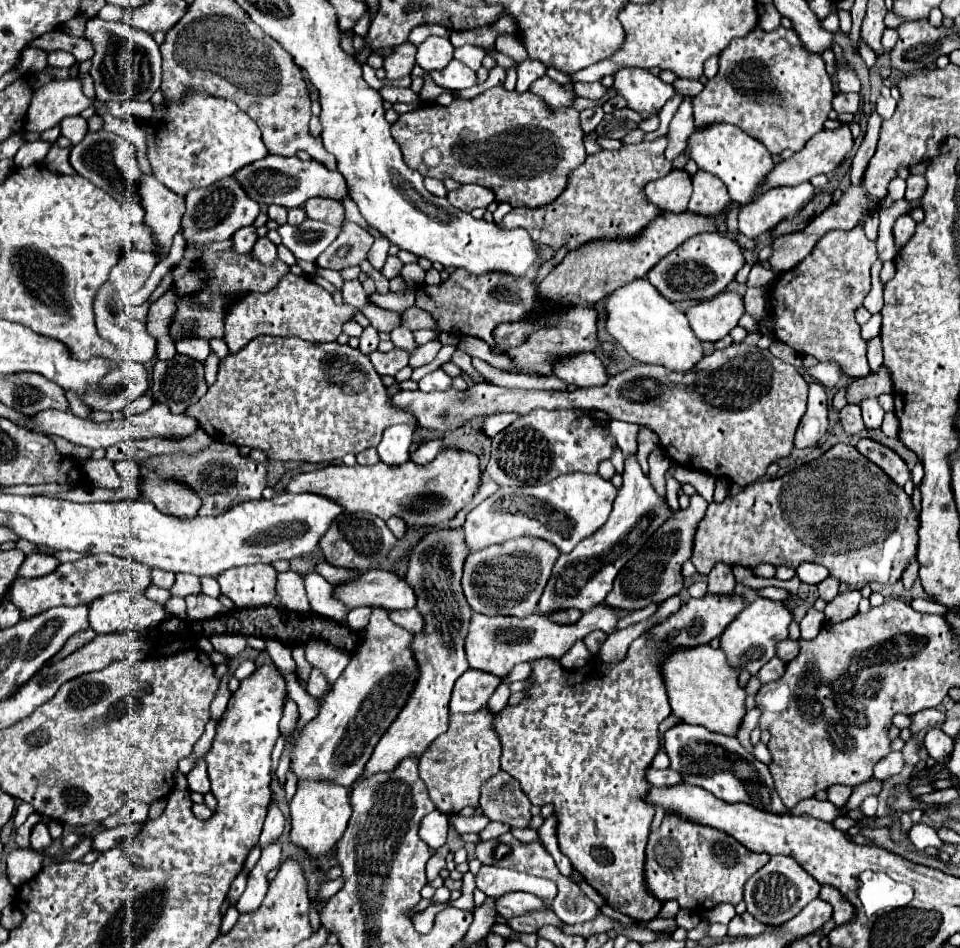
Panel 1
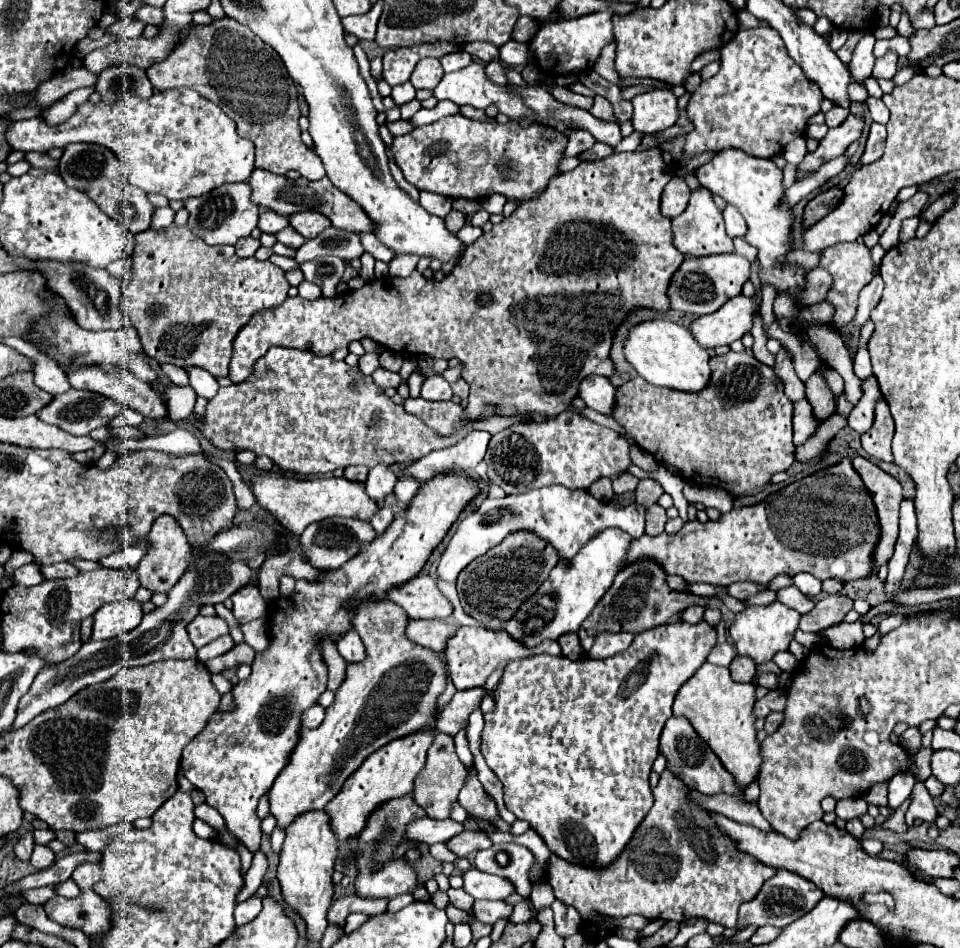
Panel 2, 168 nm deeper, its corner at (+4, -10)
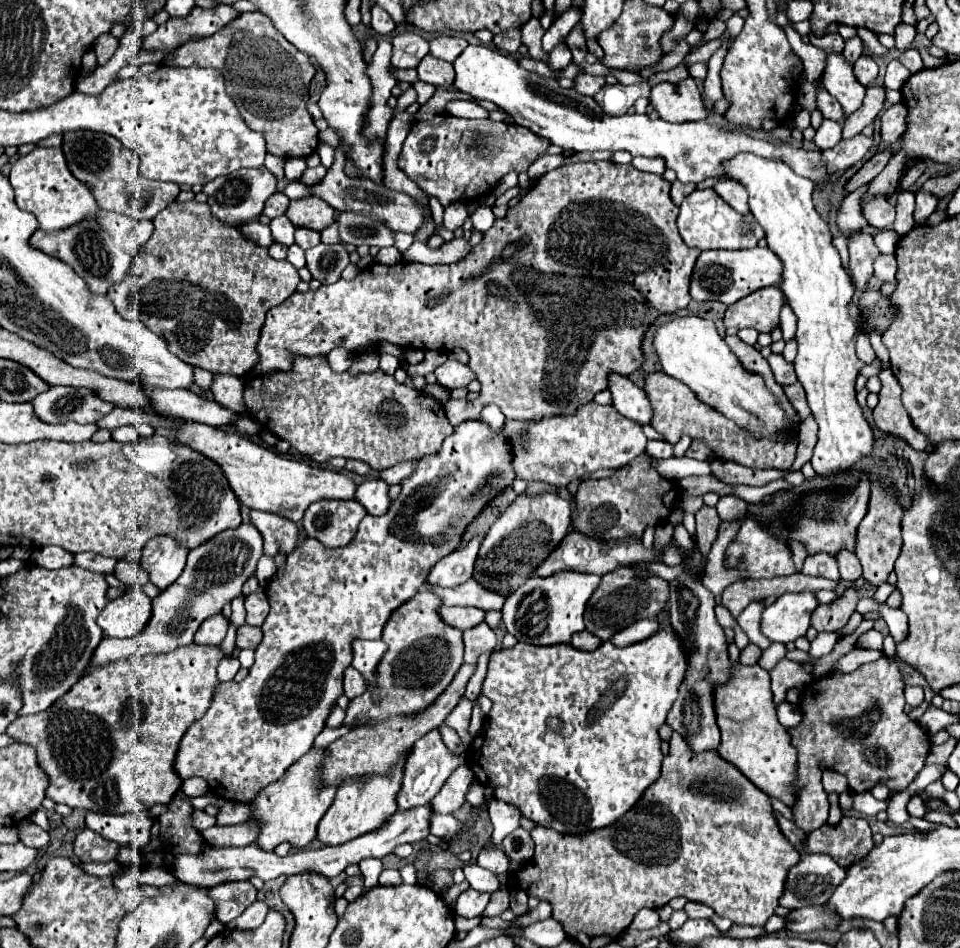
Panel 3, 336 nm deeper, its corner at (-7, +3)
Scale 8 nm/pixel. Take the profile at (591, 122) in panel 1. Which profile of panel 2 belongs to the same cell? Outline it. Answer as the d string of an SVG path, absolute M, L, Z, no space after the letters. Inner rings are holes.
M576 130L570 134L568 146L566 146L566 156L578 156L578 154L586 152L588 148L592 148L594 144L596 144L596 140L588 130Z

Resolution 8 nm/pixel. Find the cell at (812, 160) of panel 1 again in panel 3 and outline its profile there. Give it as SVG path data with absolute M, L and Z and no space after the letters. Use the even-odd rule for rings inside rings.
M867 87L863 107L851 115L851 119L845 119L843 123L843 137L849 139L853 135L859 135L873 119L879 115L879 111L885 105L885 87Z

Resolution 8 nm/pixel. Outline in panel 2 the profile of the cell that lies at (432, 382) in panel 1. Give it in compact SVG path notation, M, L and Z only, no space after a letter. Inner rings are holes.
M430 376L422 384L422 398L426 398L426 400L450 400L452 388L442 376Z

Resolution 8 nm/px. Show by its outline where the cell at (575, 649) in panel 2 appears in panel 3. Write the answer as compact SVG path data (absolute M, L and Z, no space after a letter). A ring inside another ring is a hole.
M581 631L581 633L577 633L577 635L571 639L571 645L573 645L575 649L585 649L585 651L593 651L593 649L597 649L601 643L603 643L603 641L601 641L599 637L595 637L593 633L589 633L589 631Z

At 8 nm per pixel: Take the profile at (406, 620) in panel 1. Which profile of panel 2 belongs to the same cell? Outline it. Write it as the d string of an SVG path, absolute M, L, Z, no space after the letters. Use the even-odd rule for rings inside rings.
M442 618L442 620L410 620L406 626L406 636L408 640L426 646L434 652L440 652L446 648L448 638L454 636L458 626L454 624L452 618Z

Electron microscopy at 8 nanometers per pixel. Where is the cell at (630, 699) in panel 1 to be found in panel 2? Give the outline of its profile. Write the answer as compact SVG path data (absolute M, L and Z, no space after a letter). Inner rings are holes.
M684 620L678 622L670 622L670 624L662 624L656 626L652 630L646 630L642 634L638 634L634 638L634 642L620 654L604 658L604 660L594 660L594 658L582 658L582 660L568 660L564 656L554 658L554 656L532 656L530 660L514 660L512 664L508 664L508 668L504 670L504 676L500 678L494 698L496 698L496 708L488 714L484 714L484 730L482 730L482 754L486 758L486 764L494 770L494 774L500 778L500 782L504 784L504 804L506 808L516 814L520 820L528 820L530 826L544 838L546 846L550 848L552 854L556 854L558 858L576 864L576 866L584 866L584 868L606 868L610 864L614 864L620 854L624 852L624 848L628 846L628 842L632 840L636 828L640 826L640 822L646 818L646 814L652 808L652 790L648 784L648 776L652 770L652 764L658 756L658 738L660 732L664 728L664 722L672 716L672 702L676 692L680 690L680 686L706 662L706 656L710 654L710 650L714 648L718 640L716 634L716 626L710 626L706 620L698 622L698 624L688 624Z

